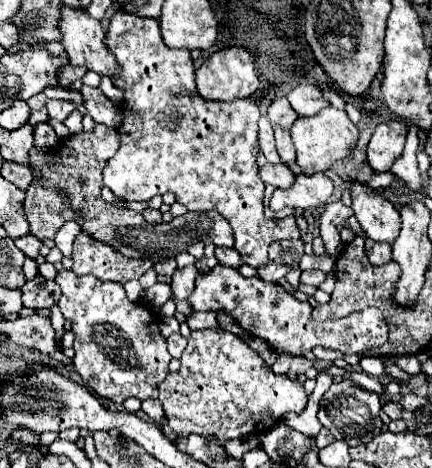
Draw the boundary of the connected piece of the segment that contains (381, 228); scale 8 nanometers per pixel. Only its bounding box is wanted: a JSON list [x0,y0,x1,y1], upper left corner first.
[350,181,400,243]

